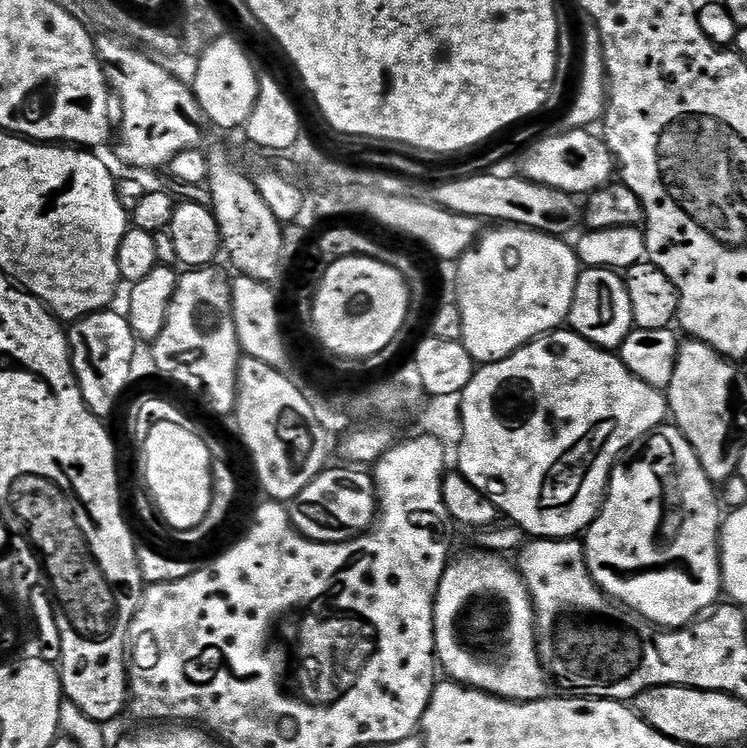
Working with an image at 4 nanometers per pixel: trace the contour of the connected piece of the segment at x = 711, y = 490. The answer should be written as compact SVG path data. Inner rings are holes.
M661 426L655 428L651 434L644 436L624 451L623 456L612 467L612 473L608 479L608 495L604 497L604 505L599 514L588 528L583 537L584 560L588 564L588 572L592 580L605 594L624 608L638 613L642 619L655 624L657 628L684 628L691 624L701 614L707 613L721 599L722 585L720 583L720 526L722 523L721 501L718 499L717 485L702 470L702 462L698 462L698 454L686 442L684 435L675 426Z

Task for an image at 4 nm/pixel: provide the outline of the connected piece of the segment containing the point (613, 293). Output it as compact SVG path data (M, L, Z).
M584 268L576 283L574 302L570 306L566 324L571 331L577 332L594 346L619 349L634 327L630 294L624 285L624 276L610 268Z

